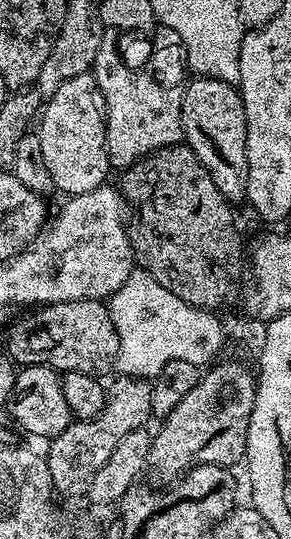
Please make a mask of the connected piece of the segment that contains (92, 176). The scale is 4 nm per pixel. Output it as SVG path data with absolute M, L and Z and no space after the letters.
M93 73L77 74L64 80L64 84L60 84L60 88L56 88L53 96L45 99L41 114L42 123L36 126L36 132L40 136L44 161L48 173L52 175L54 190L58 192L63 190L63 195L73 196L100 188L109 179L106 177L112 173L112 167L106 151L106 105Z

